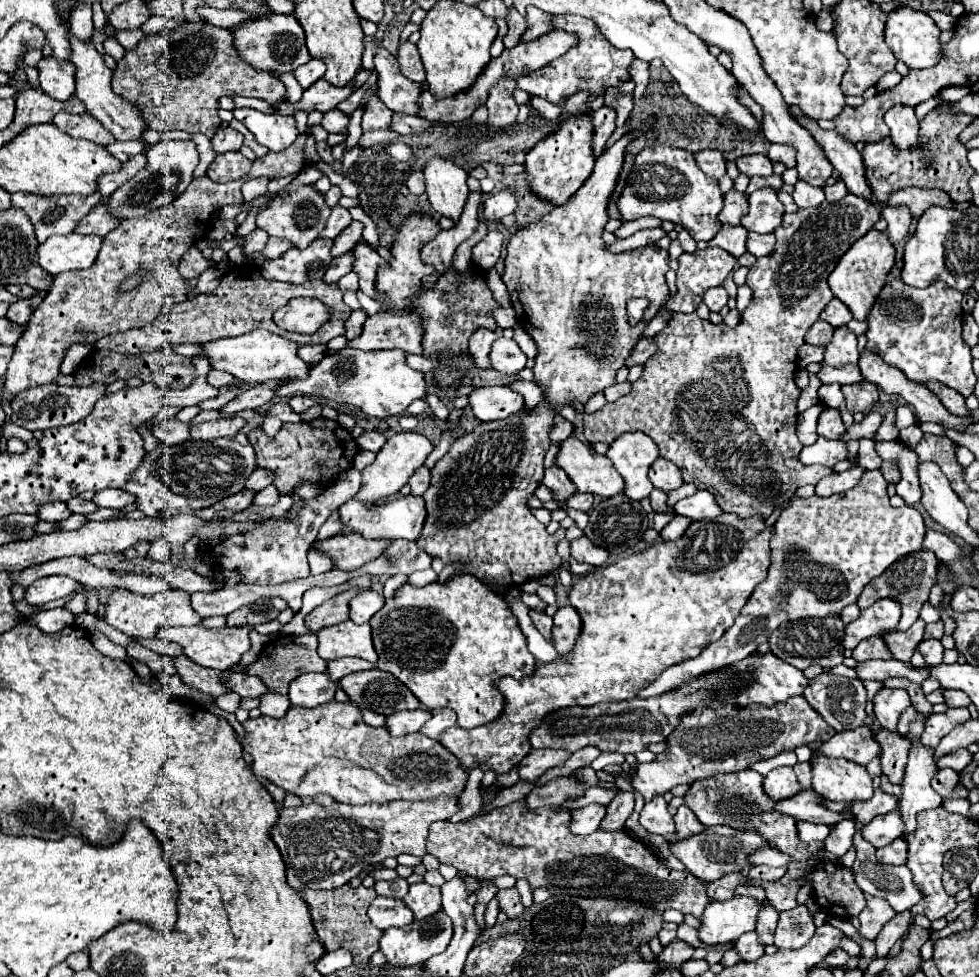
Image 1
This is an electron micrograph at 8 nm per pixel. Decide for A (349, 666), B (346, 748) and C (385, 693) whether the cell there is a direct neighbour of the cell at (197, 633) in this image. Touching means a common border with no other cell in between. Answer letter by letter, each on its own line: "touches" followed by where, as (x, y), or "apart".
A: apart
B: apart
C: apart

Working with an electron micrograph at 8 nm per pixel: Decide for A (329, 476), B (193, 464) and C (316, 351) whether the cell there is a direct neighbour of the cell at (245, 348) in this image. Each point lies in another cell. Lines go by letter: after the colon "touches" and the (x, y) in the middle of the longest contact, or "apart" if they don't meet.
A: apart
B: apart
C: touches (301, 357)

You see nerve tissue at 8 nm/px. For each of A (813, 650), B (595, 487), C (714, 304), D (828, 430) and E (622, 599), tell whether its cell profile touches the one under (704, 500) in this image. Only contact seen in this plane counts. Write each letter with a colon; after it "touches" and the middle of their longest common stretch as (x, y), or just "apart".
A: apart
B: apart
C: apart
D: apart
E: touches (709, 518)

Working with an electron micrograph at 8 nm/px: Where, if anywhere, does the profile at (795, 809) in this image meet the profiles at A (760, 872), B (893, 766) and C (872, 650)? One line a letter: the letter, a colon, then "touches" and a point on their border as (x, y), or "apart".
A: apart
B: apart
C: apart

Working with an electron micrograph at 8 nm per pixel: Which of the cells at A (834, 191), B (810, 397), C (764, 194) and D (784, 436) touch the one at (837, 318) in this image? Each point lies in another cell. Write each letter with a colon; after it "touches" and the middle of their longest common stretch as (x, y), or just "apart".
A: apart
B: apart
C: apart
D: touches (825, 307)

